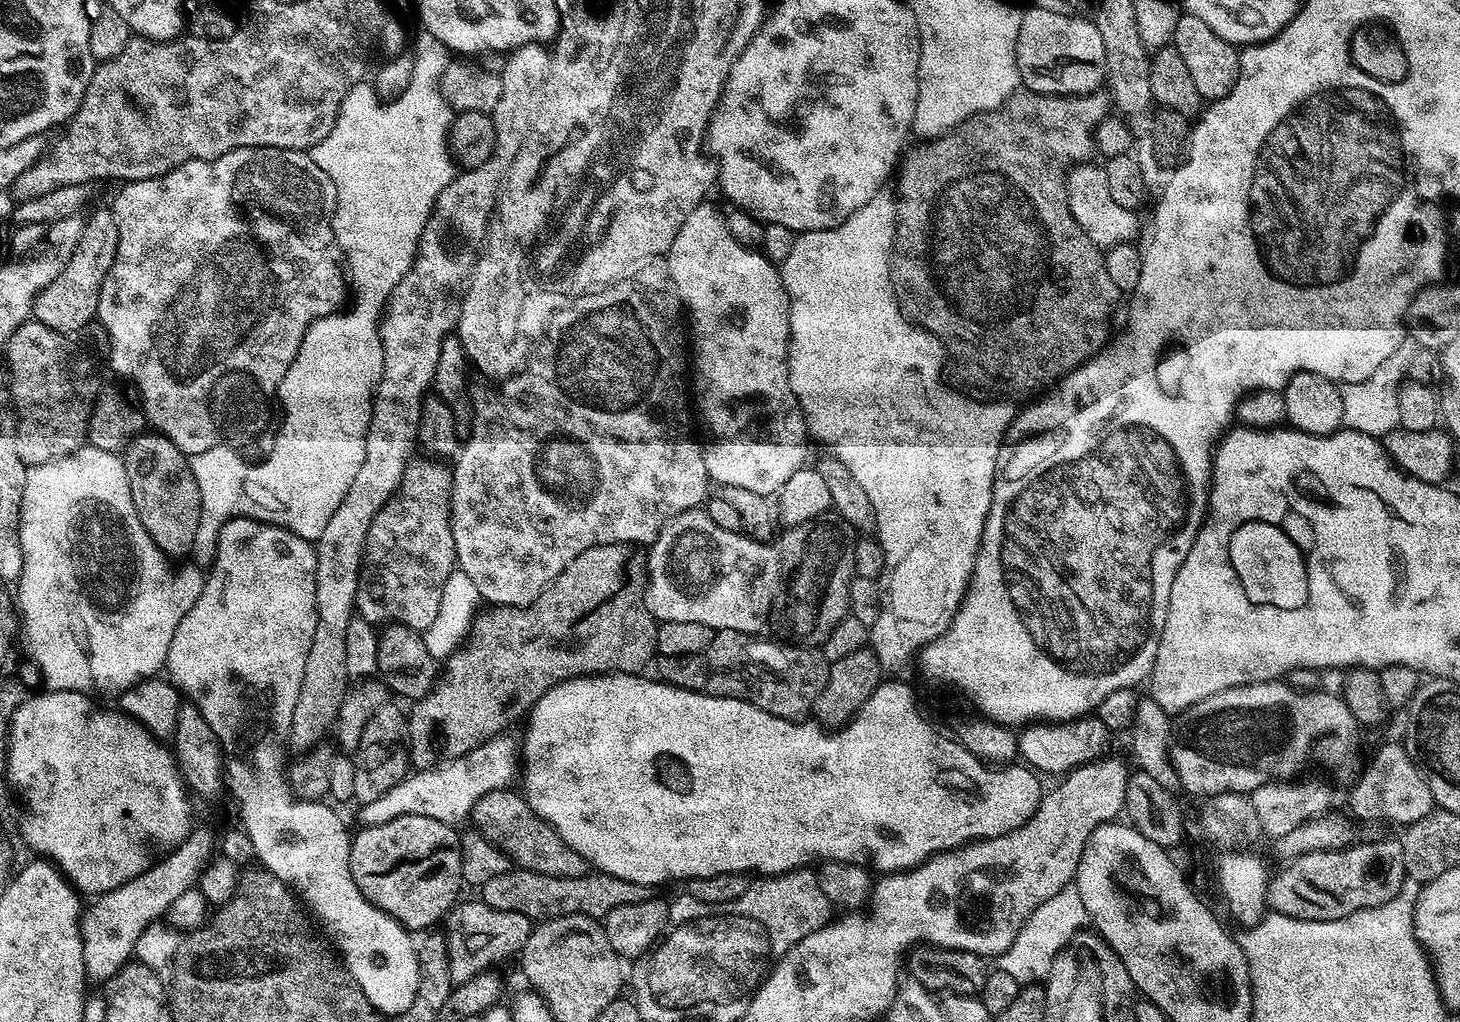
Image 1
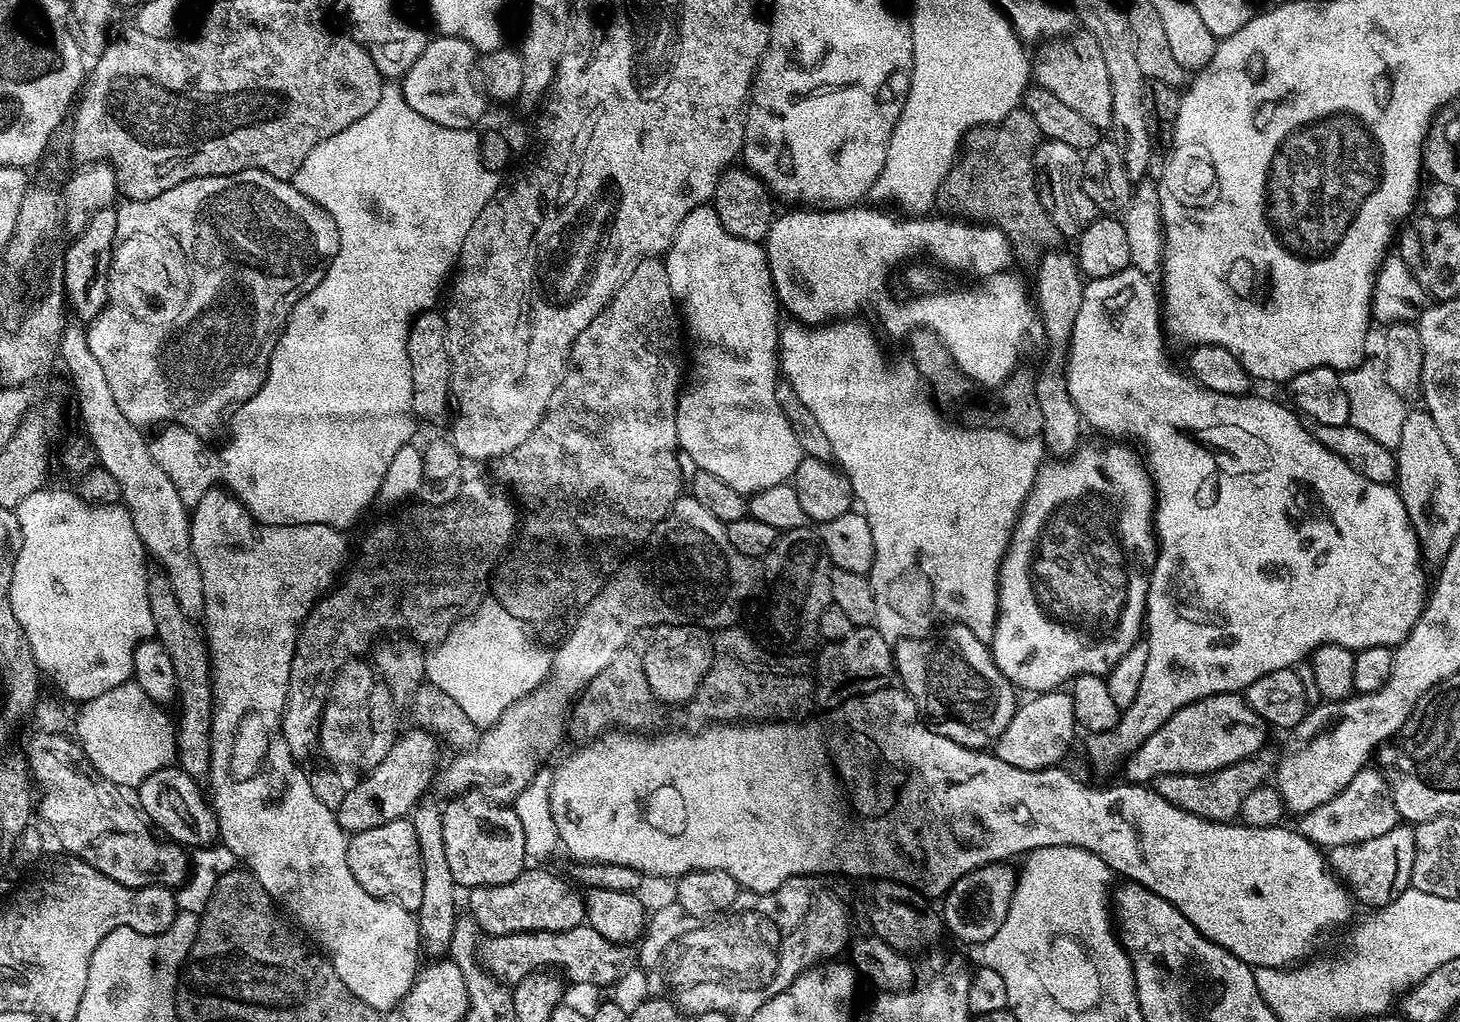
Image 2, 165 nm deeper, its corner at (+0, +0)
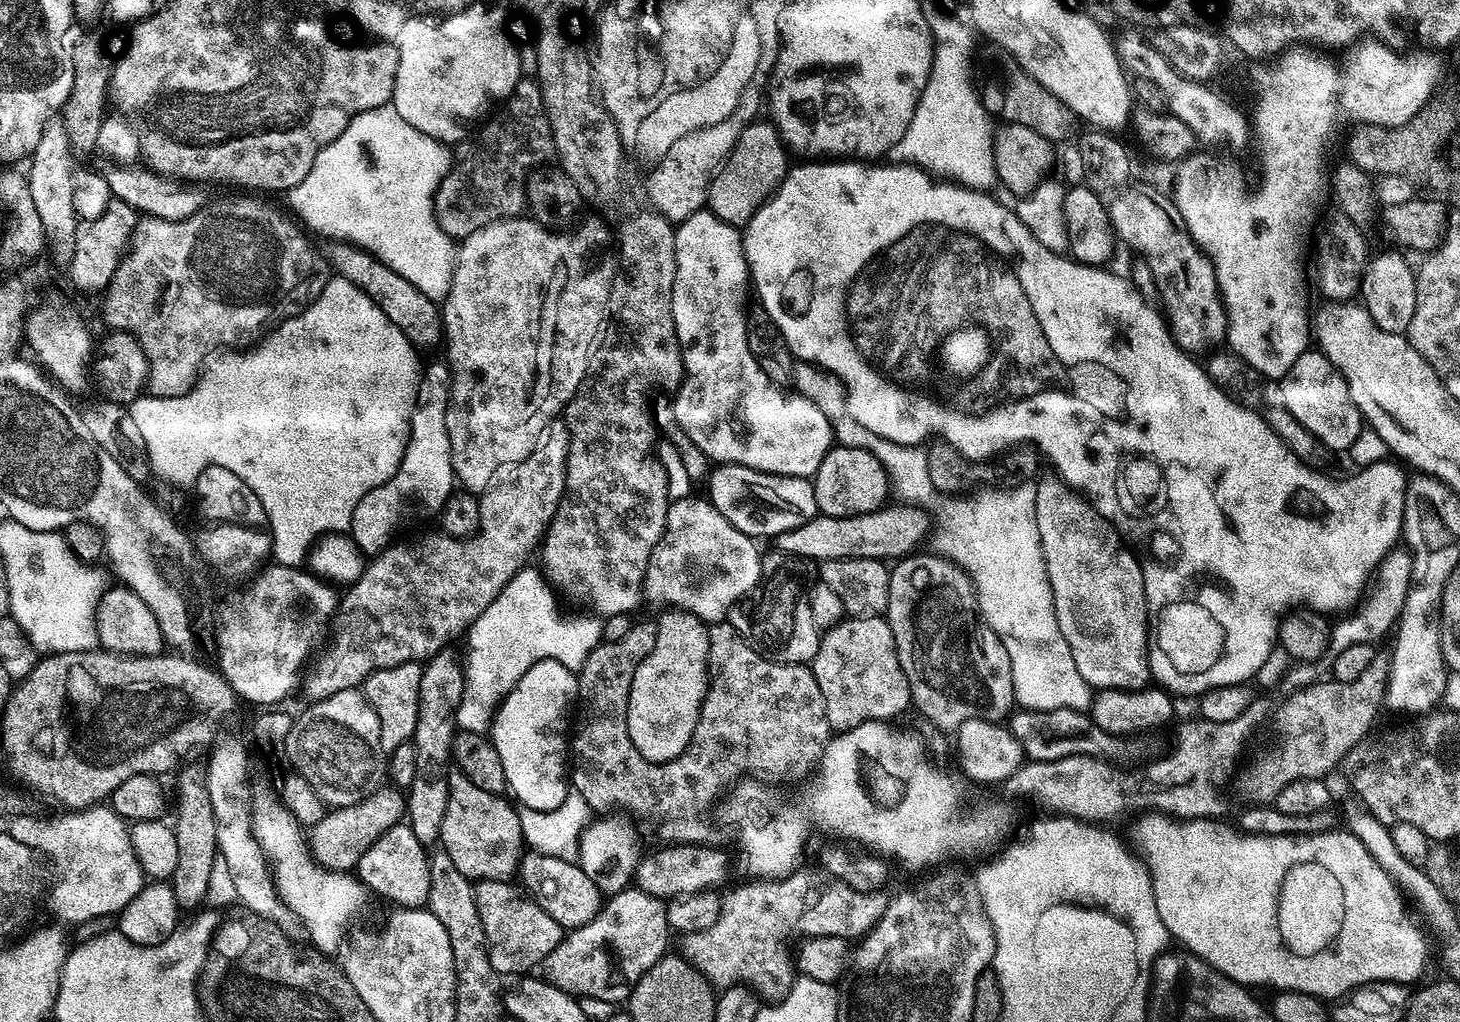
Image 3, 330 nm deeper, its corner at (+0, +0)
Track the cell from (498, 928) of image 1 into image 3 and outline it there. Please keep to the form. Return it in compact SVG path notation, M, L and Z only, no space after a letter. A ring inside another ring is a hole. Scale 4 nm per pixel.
M627 886L620 892L609 895L603 901L598 915L590 922L586 922L581 928L573 928L565 935L564 939L550 950L550 954L545 957L542 963L542 976L555 988L561 988L573 998L589 996L590 998L602 998L614 1006L627 1001L632 988L665 955L664 944L670 937L668 927L668 910L665 901L657 896L646 894L643 890L635 886Z

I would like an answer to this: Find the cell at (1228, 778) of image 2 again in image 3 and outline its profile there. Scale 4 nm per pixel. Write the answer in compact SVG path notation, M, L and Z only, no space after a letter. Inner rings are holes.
M1384 652L1377 653L1369 669L1362 674L1362 678L1354 678L1354 682L1342 682L1335 678L1320 680L1317 684L1308 684L1294 694L1283 697L1288 708L1281 708L1277 703L1276 744L1272 744L1272 752L1264 752L1264 756L1256 756L1256 760L1246 760L1244 769L1240 772L1240 792L1245 796L1249 805L1271 805L1279 794L1276 788L1282 790L1295 779L1321 779L1341 767L1344 756L1360 740L1369 735L1372 723L1380 712L1380 706L1385 703L1385 692L1388 690L1388 676L1391 668L1391 657Z

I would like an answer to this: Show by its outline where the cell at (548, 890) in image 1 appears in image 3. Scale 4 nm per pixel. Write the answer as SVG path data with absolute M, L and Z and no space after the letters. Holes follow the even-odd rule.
M478 880L474 884L476 909L484 927L486 955L493 973L501 977L511 972L524 972L535 964L536 967L541 965L550 950L554 950L566 935L566 929L554 922L542 906L538 906L519 887L511 888L510 885L503 880Z

